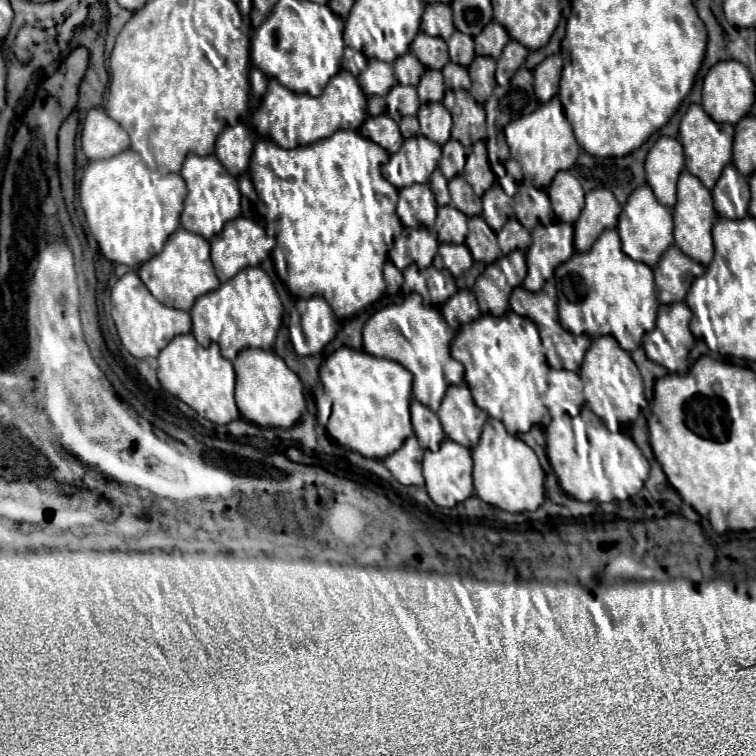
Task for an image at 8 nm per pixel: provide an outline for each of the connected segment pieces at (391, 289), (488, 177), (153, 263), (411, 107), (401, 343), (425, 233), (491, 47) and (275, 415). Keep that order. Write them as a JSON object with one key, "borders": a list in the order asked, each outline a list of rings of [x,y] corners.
{"borders":[[[[387,261],[385,269],[383,269],[383,275],[385,275],[385,283],[387,283],[387,293],[395,295],[401,289],[401,283],[403,283],[401,271],[391,261]]],[[[483,141],[473,143],[471,153],[467,155],[463,177],[473,187],[473,191],[477,195],[483,195],[495,183],[495,173],[489,167],[487,149],[485,149],[485,143]]],[[[179,227],[167,239],[163,251],[159,255],[155,255],[153,259],[145,261],[137,269],[137,273],[139,273],[141,281],[145,283],[145,287],[151,291],[151,295],[159,303],[173,307],[173,309],[183,309],[183,311],[189,311],[197,297],[219,287],[219,279],[213,271],[211,257],[209,257],[209,241],[197,233],[185,231],[183,227]]],[[[399,83],[391,87],[387,99],[387,113],[397,123],[405,115],[415,115],[419,111],[419,97],[415,87],[401,87]]],[[[411,293],[403,303],[377,311],[365,323],[363,351],[375,357],[397,361],[409,369],[413,373],[413,397],[425,403],[431,411],[437,411],[447,389],[447,381],[443,377],[443,361],[449,355],[451,339],[455,339],[458,332],[459,329],[451,329],[445,319],[441,319],[441,311],[437,307],[427,307],[421,295]]],[[[417,227],[417,229],[409,229],[409,237],[407,237],[407,255],[411,257],[411,261],[419,267],[425,269],[431,265],[435,253],[439,249],[439,241],[435,237],[433,231],[429,231],[427,227]]],[[[491,21],[489,25],[485,25],[481,35],[475,37],[475,53],[477,55],[489,55],[489,57],[497,59],[507,41],[509,41],[509,35],[507,35],[505,27]]],[[[243,349],[237,355],[233,367],[237,373],[235,401],[243,419],[257,423],[261,427],[281,429],[289,429],[297,423],[297,419],[305,411],[303,385],[279,355],[265,349]]]]}

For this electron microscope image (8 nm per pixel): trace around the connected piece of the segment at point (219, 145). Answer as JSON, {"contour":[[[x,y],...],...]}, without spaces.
{"contour":[[[239,123],[225,127],[215,143],[215,155],[231,175],[247,171],[249,159],[253,153],[253,133],[247,125]]]}

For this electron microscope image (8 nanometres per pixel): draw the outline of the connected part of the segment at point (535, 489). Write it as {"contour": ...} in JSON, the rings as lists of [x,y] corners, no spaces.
{"contour":[[[487,419],[479,443],[471,449],[473,455],[473,485],[475,495],[503,511],[521,513],[535,511],[545,501],[545,473],[535,451],[519,437],[507,433],[499,419]]]}

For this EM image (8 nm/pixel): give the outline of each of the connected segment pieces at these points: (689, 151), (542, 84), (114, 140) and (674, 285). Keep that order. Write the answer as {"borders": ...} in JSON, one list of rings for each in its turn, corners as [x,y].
{"borders":[[[[691,105],[681,119],[679,139],[685,149],[685,165],[691,175],[695,175],[707,189],[713,189],[723,167],[731,163],[731,145],[733,145],[733,125],[719,125],[709,115],[705,115],[701,105]]],[[[549,55],[547,59],[543,59],[535,71],[535,95],[547,103],[555,93],[557,93],[557,85],[559,85],[559,75],[563,69],[563,61],[559,55]]],[[[97,107],[87,111],[81,147],[89,159],[107,159],[129,149],[129,135],[105,113],[105,109]]],[[[671,245],[659,259],[655,273],[655,289],[661,303],[683,301],[693,279],[703,275],[705,267],[689,259],[679,247]]]]}

